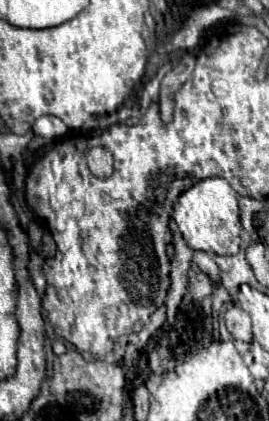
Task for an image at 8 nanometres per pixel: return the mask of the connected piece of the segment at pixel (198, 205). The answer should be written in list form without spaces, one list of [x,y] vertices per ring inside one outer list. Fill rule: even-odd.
[[[222,177],[202,179],[184,193],[174,203],[174,215],[184,241],[190,249],[208,251],[216,255],[236,255],[240,245],[240,215],[238,215],[238,193]]]

